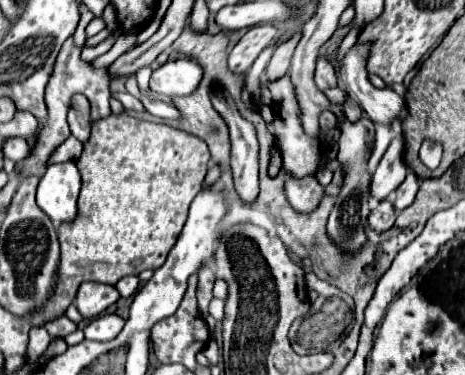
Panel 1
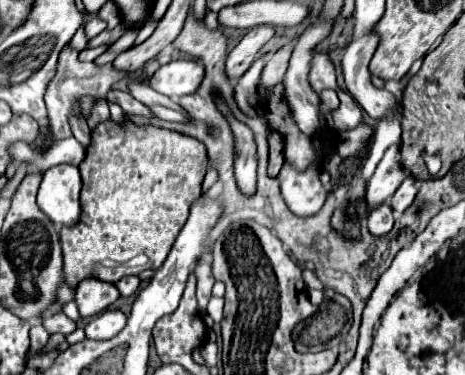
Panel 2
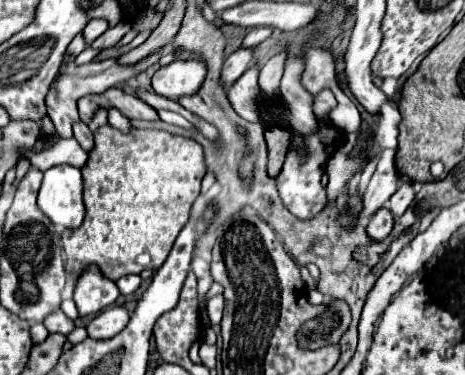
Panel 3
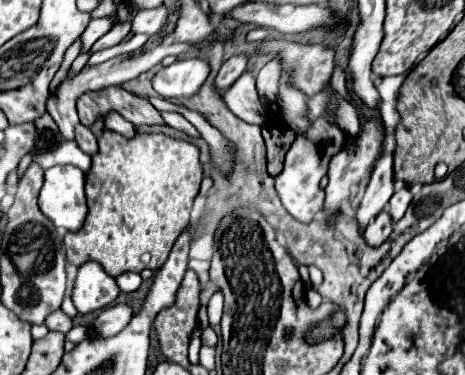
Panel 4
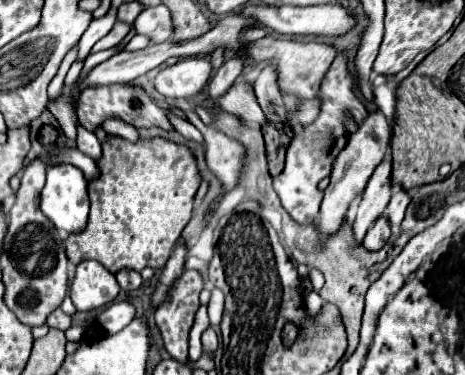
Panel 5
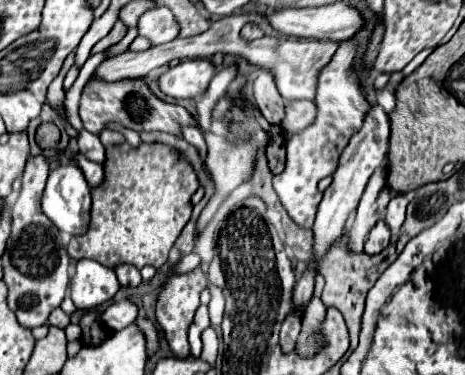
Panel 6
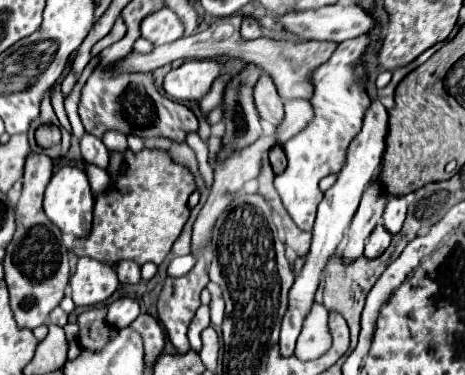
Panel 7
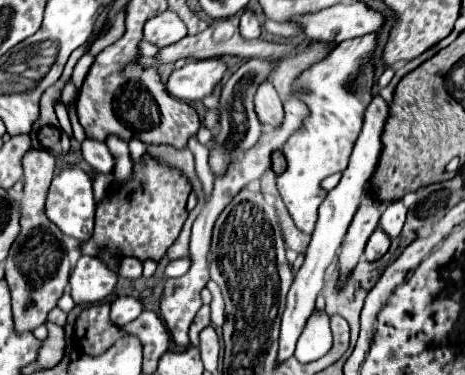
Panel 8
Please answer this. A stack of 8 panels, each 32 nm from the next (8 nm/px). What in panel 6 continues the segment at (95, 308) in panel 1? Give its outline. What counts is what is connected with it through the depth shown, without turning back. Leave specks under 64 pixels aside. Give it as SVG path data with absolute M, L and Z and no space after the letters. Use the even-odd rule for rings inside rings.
M90 258L78 260L76 274L70 280L70 290L72 290L70 296L76 308L92 310L108 302L118 292L118 288L120 282L112 268Z

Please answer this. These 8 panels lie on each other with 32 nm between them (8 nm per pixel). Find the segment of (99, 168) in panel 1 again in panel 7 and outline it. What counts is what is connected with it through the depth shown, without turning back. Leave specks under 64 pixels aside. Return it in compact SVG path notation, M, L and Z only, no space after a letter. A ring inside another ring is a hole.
M146 148L140 152L140 156L134 156L128 150L128 172L118 176L122 156L114 152L110 152L110 156L112 168L108 172L114 180L114 188L96 198L92 232L88 240L76 240L72 250L78 256L98 258L110 266L120 260L160 264L168 256L174 240L180 236L182 226L188 220L188 196L194 192L194 178L186 168L174 164L166 154Z

